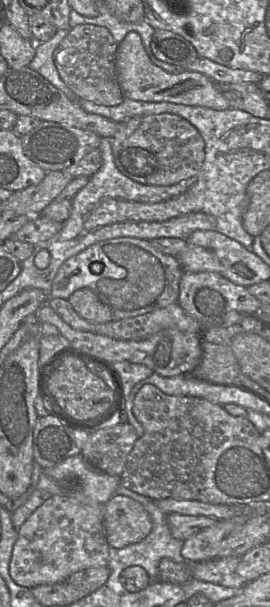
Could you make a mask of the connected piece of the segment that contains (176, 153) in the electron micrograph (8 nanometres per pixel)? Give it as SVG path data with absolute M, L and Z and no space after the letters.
M171 113L136 116L120 123L111 148L120 172L144 185L177 184L196 175L205 159L205 142L199 131L186 119Z

